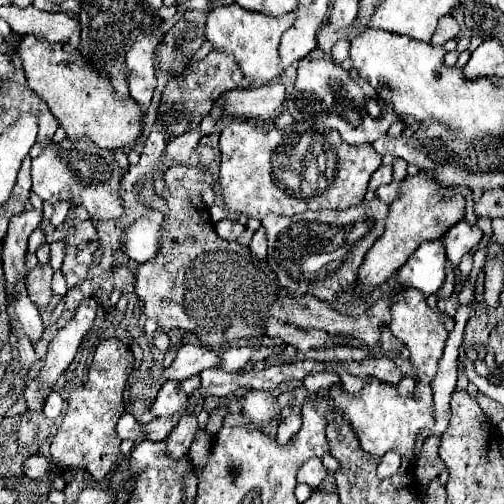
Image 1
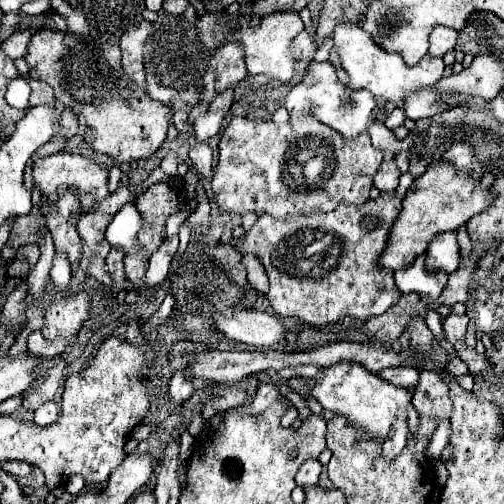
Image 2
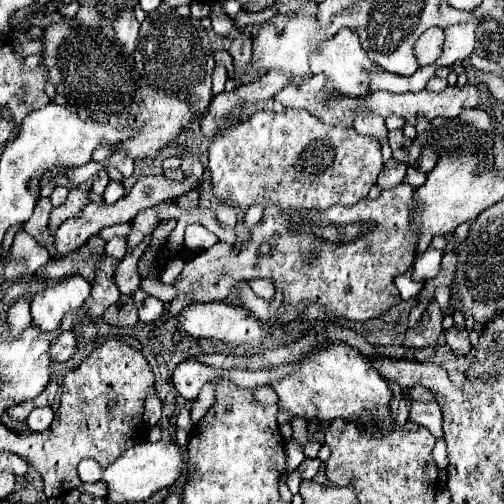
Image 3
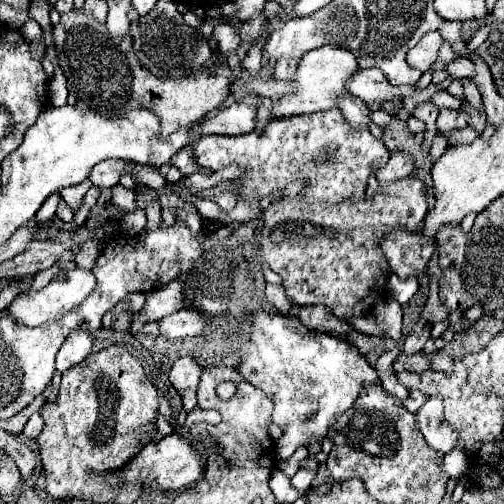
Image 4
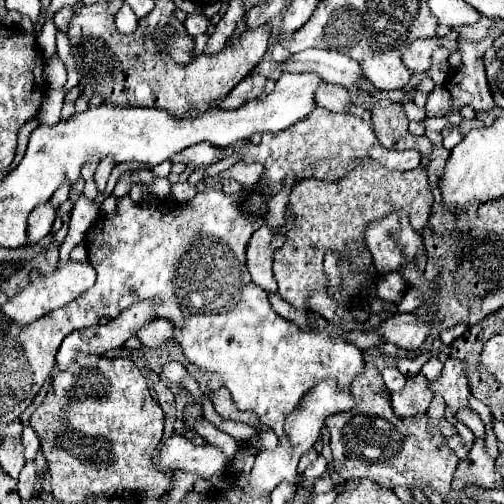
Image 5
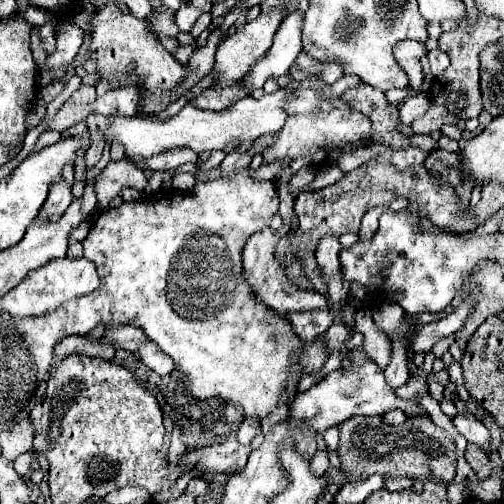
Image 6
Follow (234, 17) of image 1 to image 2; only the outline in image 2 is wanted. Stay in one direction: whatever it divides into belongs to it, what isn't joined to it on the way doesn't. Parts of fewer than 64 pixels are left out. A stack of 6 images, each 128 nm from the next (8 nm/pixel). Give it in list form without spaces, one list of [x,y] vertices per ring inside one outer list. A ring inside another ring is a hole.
[[[274,12],[270,16],[264,16],[256,30],[248,28],[248,20],[244,20],[244,18],[240,18],[240,24],[242,24],[242,28],[236,32],[236,40],[244,46],[248,74],[250,76],[266,74],[274,80],[290,82],[296,76],[296,64],[298,64],[298,60],[292,56],[290,46],[292,46],[292,40],[304,30],[300,16],[294,12]]]

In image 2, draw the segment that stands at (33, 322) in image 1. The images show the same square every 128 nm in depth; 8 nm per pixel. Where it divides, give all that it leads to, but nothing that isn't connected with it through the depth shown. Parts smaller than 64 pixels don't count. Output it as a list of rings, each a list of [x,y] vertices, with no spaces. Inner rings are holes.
[[[40,332],[30,334],[30,338],[28,338],[28,352],[44,358],[44,348],[46,348],[46,338]]]

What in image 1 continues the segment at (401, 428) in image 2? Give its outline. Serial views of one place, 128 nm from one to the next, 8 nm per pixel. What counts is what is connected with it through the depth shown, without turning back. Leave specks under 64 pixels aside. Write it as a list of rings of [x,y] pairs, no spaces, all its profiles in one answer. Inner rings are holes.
[[[386,452],[386,454],[380,458],[378,476],[380,476],[380,478],[388,478],[388,476],[392,476],[398,468],[400,468],[400,454],[398,454],[398,452]]]

